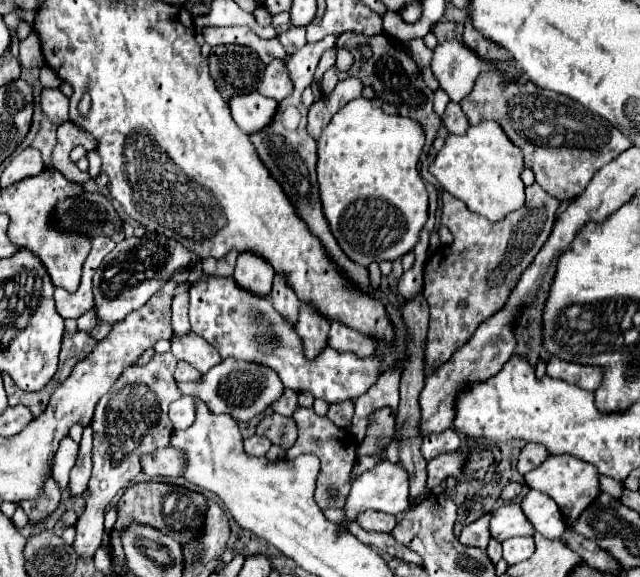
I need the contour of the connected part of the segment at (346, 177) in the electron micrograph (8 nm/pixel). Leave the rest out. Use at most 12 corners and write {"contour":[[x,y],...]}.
{"contour":[[350,100],[318,140],[332,234],[362,266],[428,222],[418,122]]}

